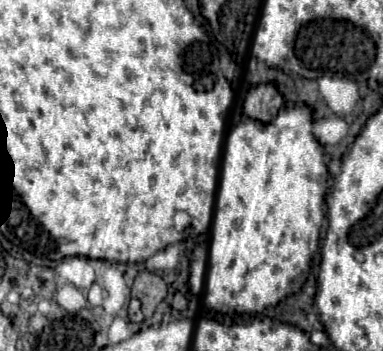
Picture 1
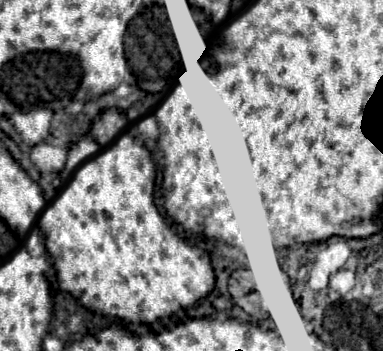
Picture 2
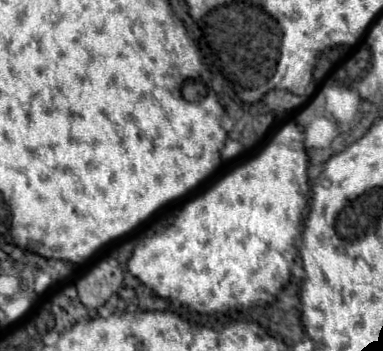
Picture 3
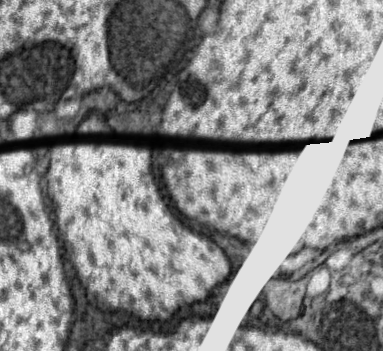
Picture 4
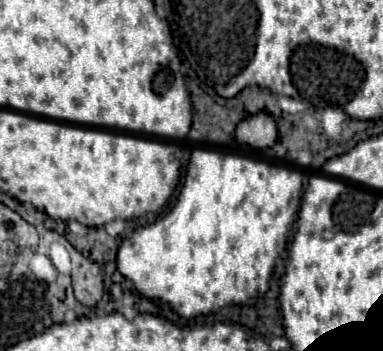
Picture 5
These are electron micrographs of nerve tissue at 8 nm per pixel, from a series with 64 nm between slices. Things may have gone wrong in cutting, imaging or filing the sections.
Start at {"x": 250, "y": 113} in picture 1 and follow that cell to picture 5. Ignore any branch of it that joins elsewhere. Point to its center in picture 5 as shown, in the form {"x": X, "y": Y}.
{"x": 260, "y": 132}

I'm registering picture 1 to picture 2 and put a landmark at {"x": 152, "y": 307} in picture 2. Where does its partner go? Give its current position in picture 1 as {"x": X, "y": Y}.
{"x": 216, "y": 303}

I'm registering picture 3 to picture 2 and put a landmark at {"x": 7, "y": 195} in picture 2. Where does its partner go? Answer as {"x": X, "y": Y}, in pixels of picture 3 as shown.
{"x": 366, "y": 168}

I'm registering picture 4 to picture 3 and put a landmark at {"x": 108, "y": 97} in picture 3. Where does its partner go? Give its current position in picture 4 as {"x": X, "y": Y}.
{"x": 273, "y": 102}

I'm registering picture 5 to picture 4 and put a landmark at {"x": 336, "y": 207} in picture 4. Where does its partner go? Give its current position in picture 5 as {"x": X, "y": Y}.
{"x": 51, "y": 172}

